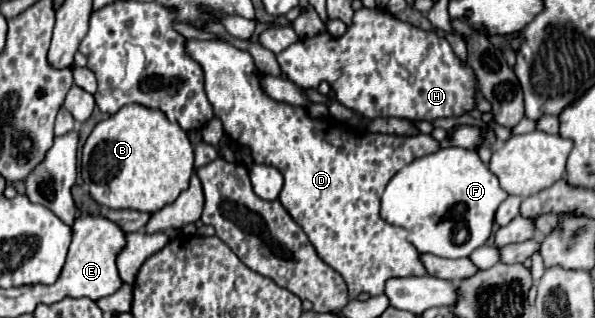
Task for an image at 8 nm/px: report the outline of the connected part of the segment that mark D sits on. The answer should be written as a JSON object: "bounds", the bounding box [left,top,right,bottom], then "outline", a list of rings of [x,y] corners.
{"bounds":[186,41,440,297],"outline":[[[186,41],[186,53],[198,61],[204,69],[204,83],[208,101],[214,107],[214,115],[222,121],[224,133],[230,137],[236,149],[246,147],[254,163],[264,163],[276,167],[284,177],[284,189],[280,191],[280,203],[290,213],[290,217],[304,229],[320,259],[334,267],[346,281],[350,297],[360,293],[380,295],[384,293],[386,281],[394,277],[418,277],[426,275],[426,267],[420,261],[418,249],[406,239],[402,227],[392,227],[378,219],[380,197],[388,181],[408,163],[436,153],[440,143],[432,135],[420,133],[418,137],[396,137],[380,135],[368,131],[346,129],[328,117],[310,117],[306,109],[292,107],[286,103],[276,103],[262,89],[262,73],[256,69],[254,59],[248,51],[240,51],[226,41]]]}

